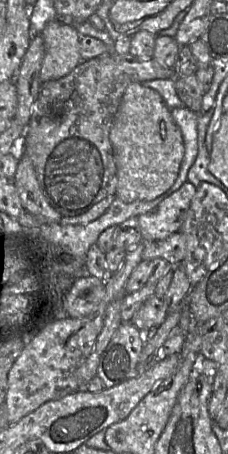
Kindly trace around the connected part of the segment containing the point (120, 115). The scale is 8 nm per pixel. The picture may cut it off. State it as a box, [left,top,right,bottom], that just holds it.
[109,82,184,203]

